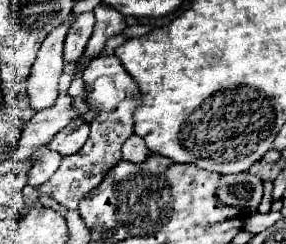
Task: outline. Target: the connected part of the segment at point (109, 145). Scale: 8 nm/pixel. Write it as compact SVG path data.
M97 56L93 58L87 68L83 70L83 80L85 80L85 102L91 110L95 110L95 118L91 120L91 134L85 142L85 146L75 152L73 156L65 156L59 170L51 176L49 182L45 182L39 192L53 196L61 206L65 206L67 210L79 210L79 202L101 184L101 180L105 178L105 174L117 164L121 162L121 146L125 144L125 140L133 134L133 110L141 104L141 94L137 88L137 82L125 72L125 68L121 66L121 60L117 56Z

